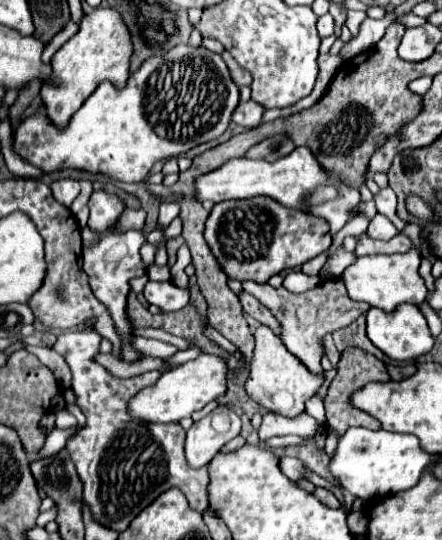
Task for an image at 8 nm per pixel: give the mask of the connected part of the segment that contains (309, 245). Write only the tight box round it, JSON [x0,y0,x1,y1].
[204,197,332,283]

